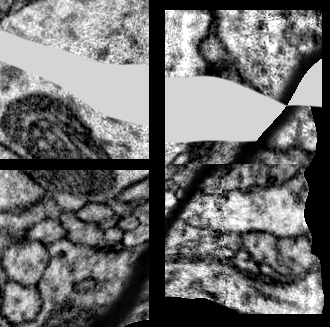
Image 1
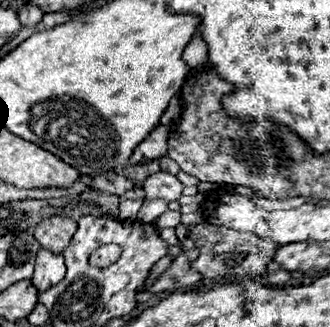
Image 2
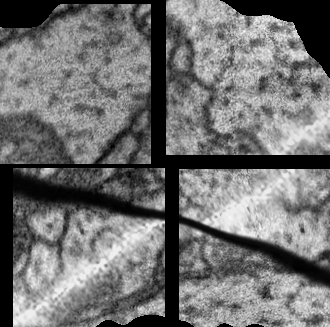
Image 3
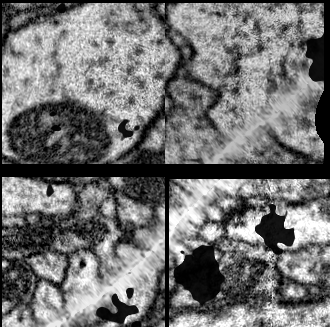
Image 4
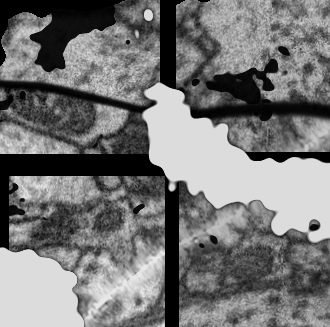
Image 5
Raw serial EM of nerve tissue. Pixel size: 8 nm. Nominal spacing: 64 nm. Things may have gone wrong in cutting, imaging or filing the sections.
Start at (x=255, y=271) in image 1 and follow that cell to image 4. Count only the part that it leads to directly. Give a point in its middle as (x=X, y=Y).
(x=291, y=290)

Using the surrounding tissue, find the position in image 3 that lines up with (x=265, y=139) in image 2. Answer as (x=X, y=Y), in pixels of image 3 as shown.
(x=235, y=146)

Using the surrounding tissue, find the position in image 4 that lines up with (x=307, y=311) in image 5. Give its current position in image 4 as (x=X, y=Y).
(x=296, y=323)

